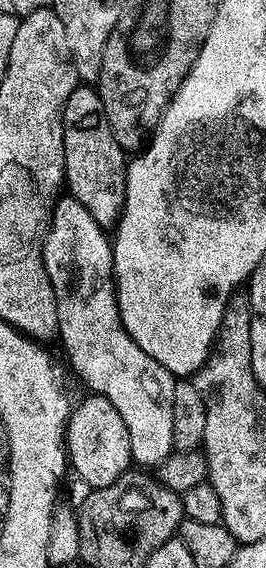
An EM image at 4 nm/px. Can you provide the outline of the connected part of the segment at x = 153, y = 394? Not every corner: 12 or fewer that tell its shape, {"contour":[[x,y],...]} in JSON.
{"contour":[[56,199],[43,265],[57,336],[129,430],[171,455],[177,380],[121,322],[108,233]]}

